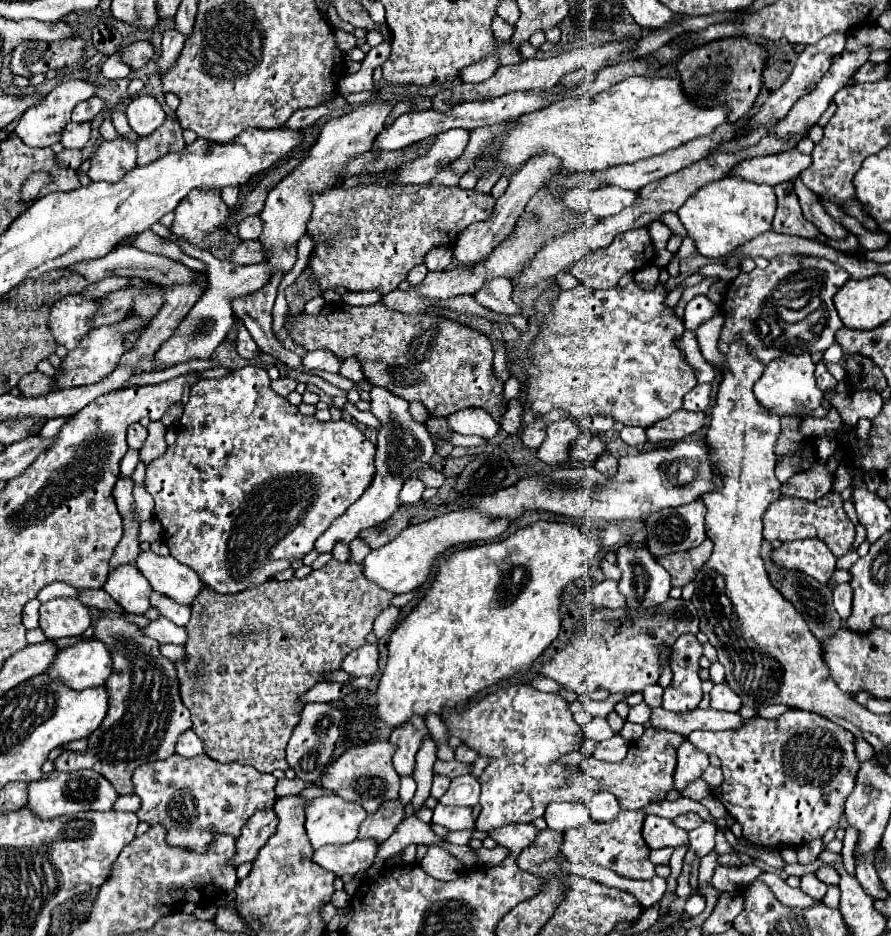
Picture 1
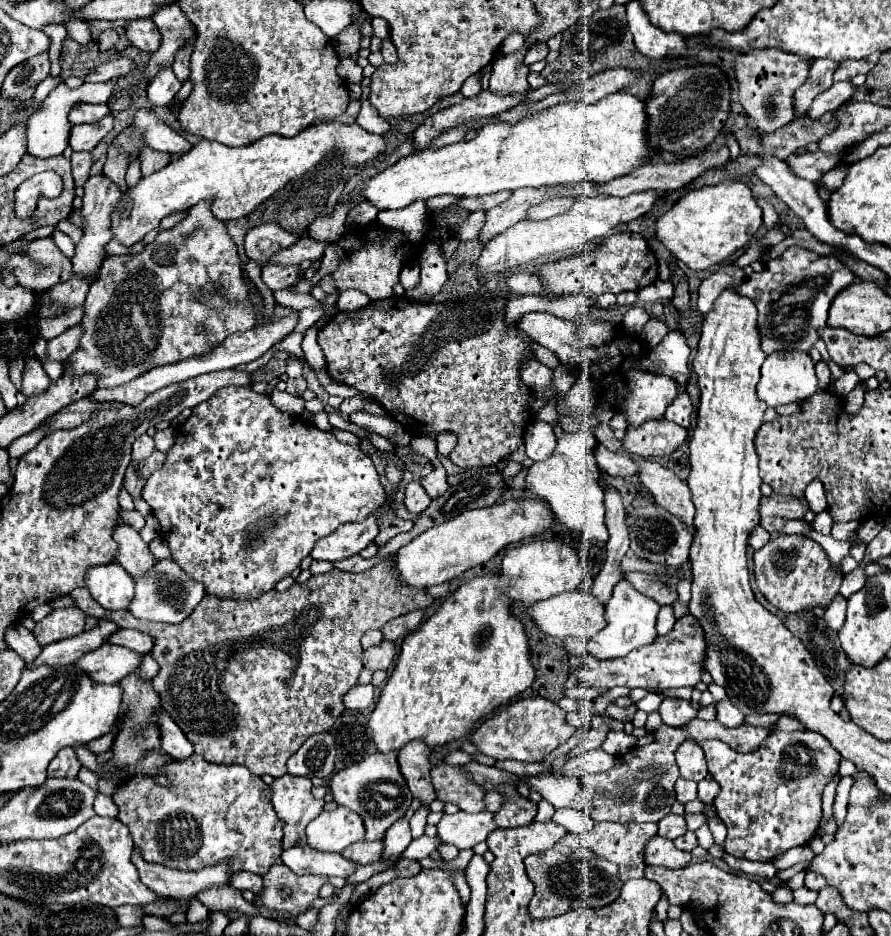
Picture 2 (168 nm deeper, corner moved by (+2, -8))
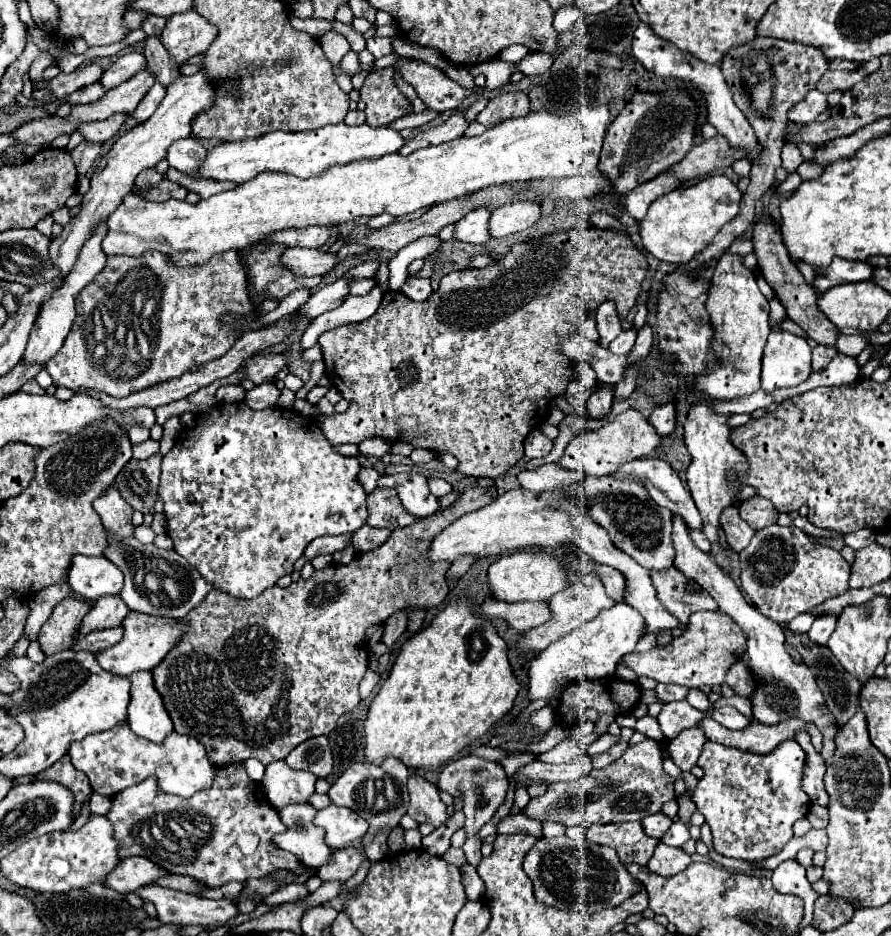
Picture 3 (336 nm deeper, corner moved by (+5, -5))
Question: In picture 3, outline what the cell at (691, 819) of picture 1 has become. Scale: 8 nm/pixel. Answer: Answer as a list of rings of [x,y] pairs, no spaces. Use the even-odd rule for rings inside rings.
[[[657,813],[653,817],[645,817],[645,821],[641,821],[641,827],[649,837],[659,839],[671,827],[671,819],[667,815],[663,815],[663,813]]]

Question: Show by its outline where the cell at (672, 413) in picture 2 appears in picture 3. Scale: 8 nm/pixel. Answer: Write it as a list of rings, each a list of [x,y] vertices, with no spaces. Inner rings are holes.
[[[665,403],[661,407],[657,407],[651,415],[649,415],[649,425],[655,427],[655,431],[663,437],[673,433],[675,429],[675,405],[673,403]]]

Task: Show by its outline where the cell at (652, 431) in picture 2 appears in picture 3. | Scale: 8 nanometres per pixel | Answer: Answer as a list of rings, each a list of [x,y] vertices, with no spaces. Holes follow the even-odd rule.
[[[627,409],[627,411],[619,413],[611,423],[603,425],[601,429],[577,435],[567,445],[563,457],[557,463],[563,469],[579,471],[579,473],[593,475],[593,477],[613,475],[621,465],[625,465],[625,463],[629,463],[633,459],[641,459],[641,457],[649,455],[651,451],[655,451],[659,447],[659,443],[661,443],[661,437],[647,423],[647,419],[641,413],[637,413],[633,409]]]

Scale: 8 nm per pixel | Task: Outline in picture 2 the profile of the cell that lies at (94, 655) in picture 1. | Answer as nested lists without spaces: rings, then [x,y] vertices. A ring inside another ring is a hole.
[[[104,642],[100,648],[76,660],[76,666],[96,684],[118,684],[126,674],[140,666],[140,660],[142,656],[138,652]]]

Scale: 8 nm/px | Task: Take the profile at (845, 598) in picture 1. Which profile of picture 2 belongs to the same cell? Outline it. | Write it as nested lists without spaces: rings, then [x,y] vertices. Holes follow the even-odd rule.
[[[838,594],[832,600],[832,604],[828,604],[824,618],[832,630],[840,630],[844,626],[844,620],[846,620],[846,598]]]

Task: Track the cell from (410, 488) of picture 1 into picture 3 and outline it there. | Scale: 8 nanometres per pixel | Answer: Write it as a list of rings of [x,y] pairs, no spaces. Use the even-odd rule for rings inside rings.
[[[395,473],[381,475],[377,487],[393,487],[397,489],[405,509],[413,517],[429,517],[439,511],[439,499],[431,495],[427,487],[427,479],[421,473]]]

